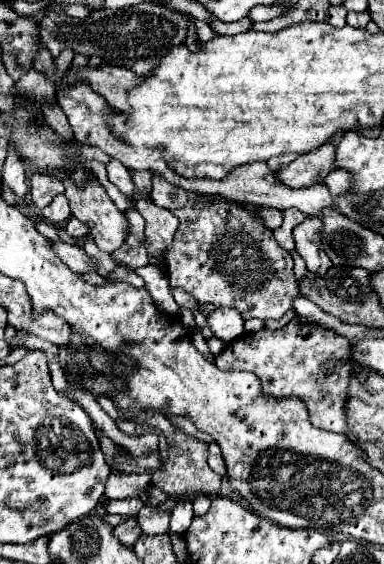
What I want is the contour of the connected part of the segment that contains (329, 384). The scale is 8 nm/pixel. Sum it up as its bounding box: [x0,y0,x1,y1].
[215,320,351,434]

